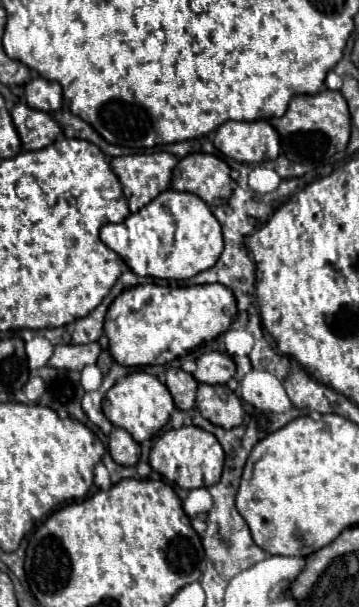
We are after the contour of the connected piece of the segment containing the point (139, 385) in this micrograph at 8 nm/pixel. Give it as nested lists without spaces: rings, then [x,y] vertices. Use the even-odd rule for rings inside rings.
[[[134,371],[112,385],[112,389],[106,393],[102,409],[112,425],[126,429],[138,443],[142,443],[144,439],[154,437],[166,425],[170,413],[174,411],[174,399],[166,385],[160,383],[154,375],[146,371]]]

